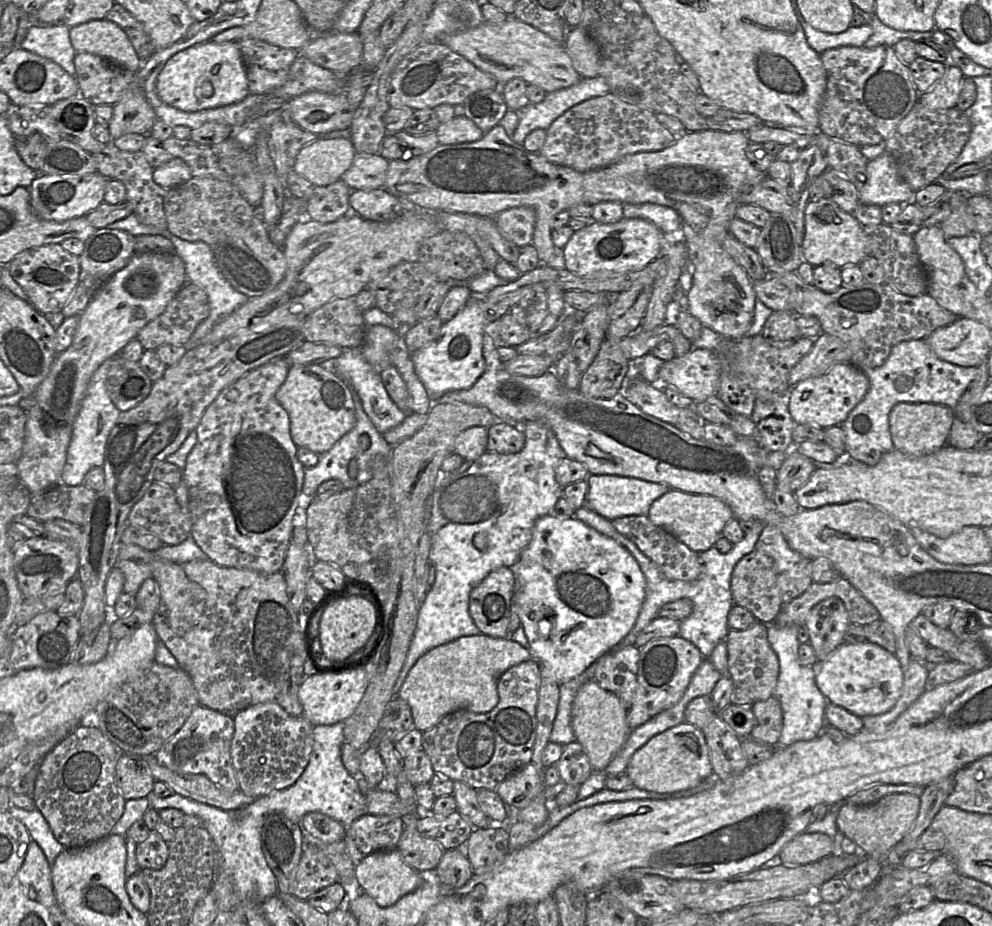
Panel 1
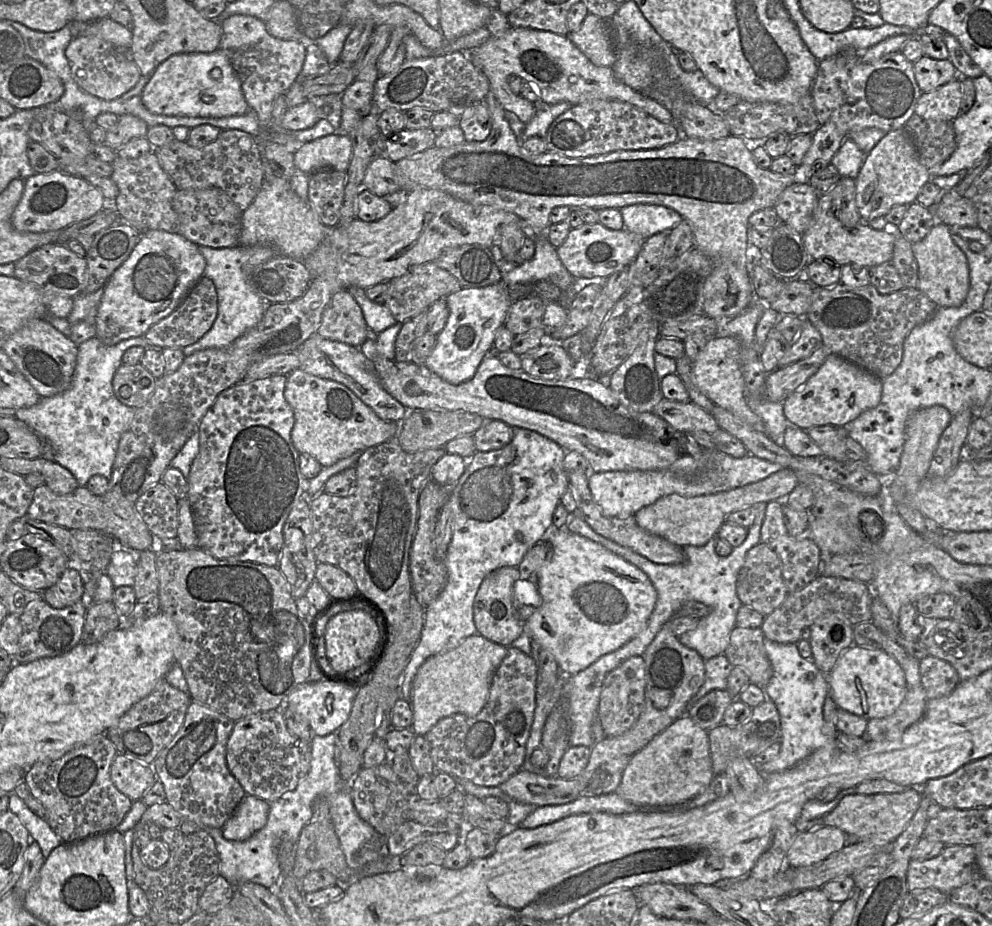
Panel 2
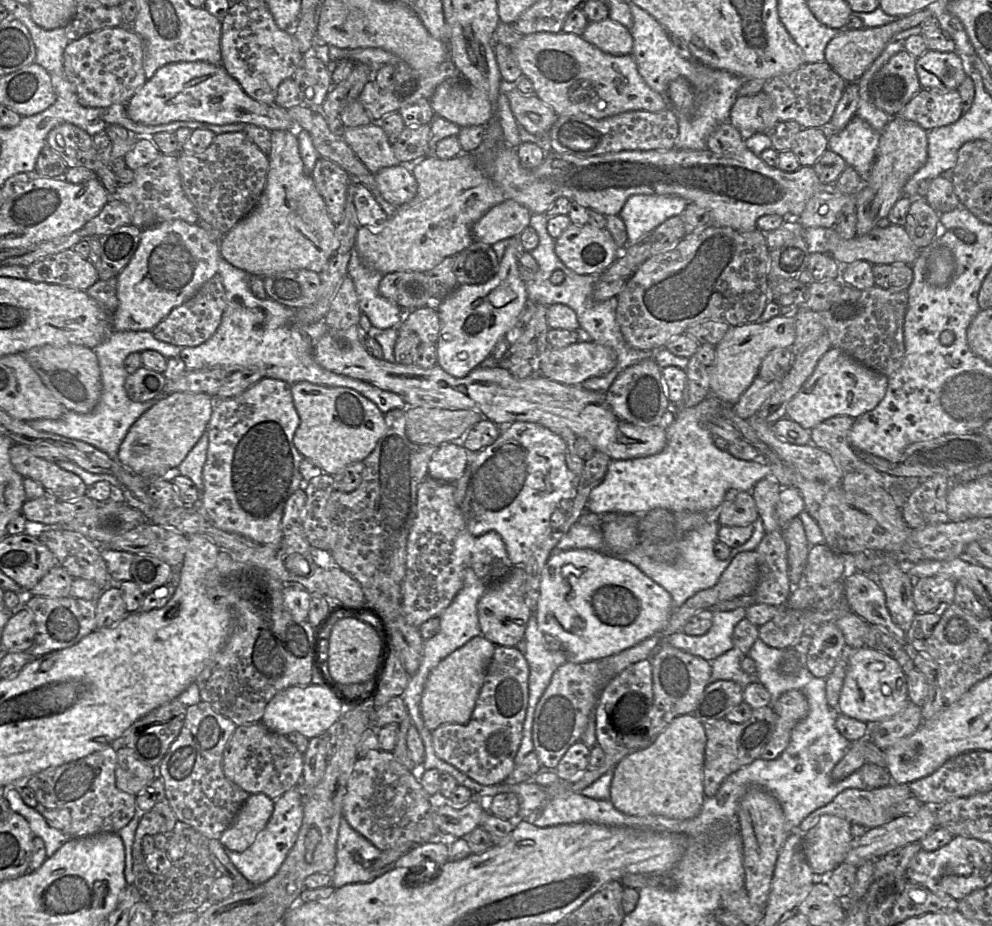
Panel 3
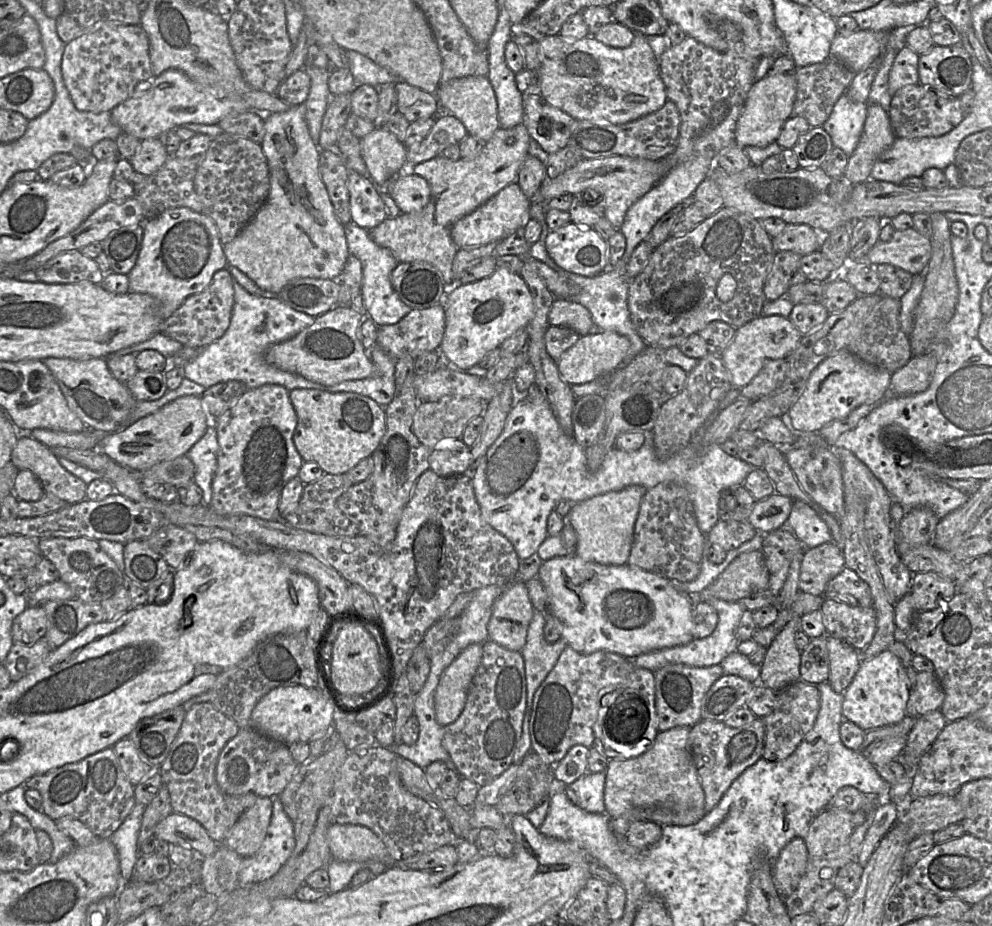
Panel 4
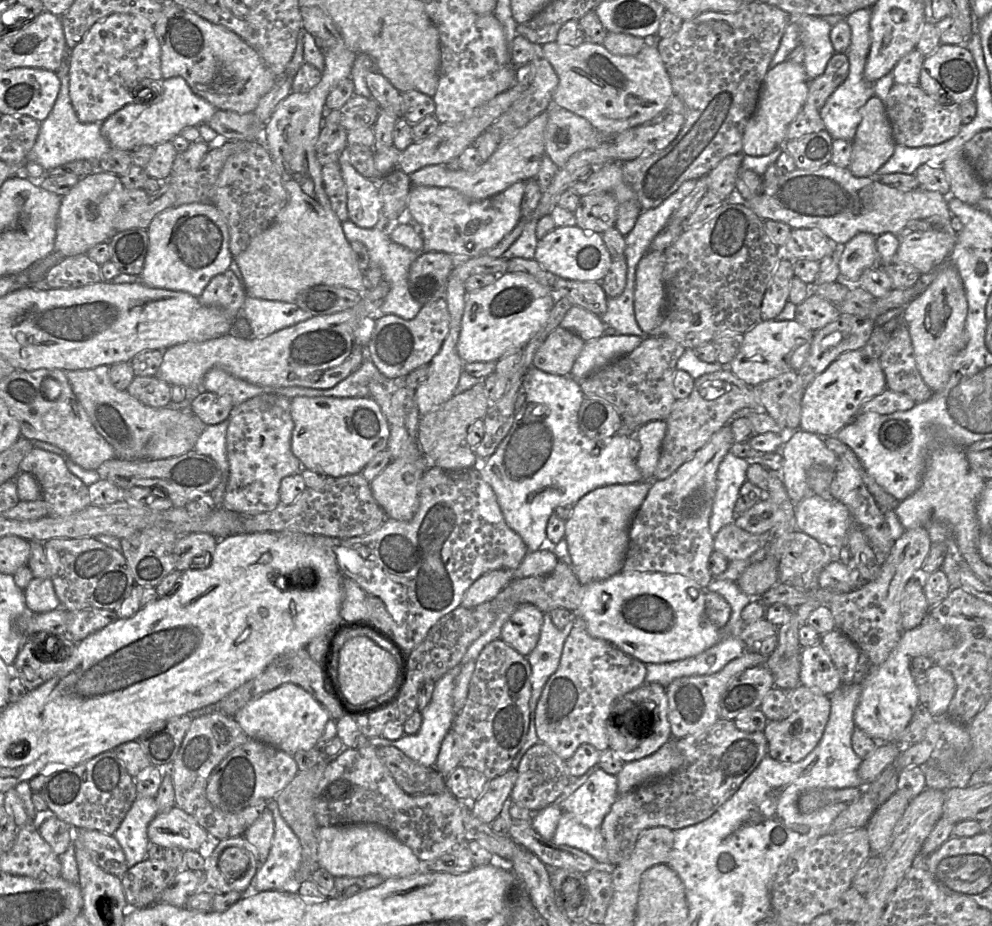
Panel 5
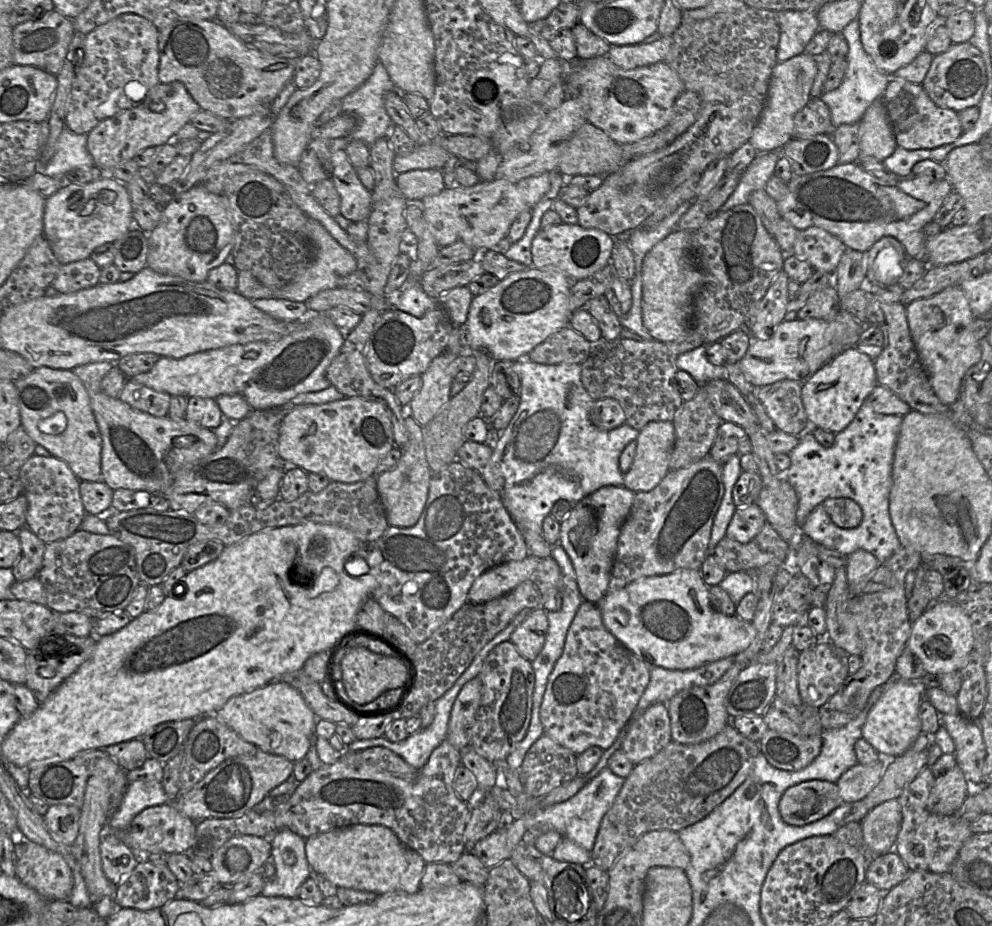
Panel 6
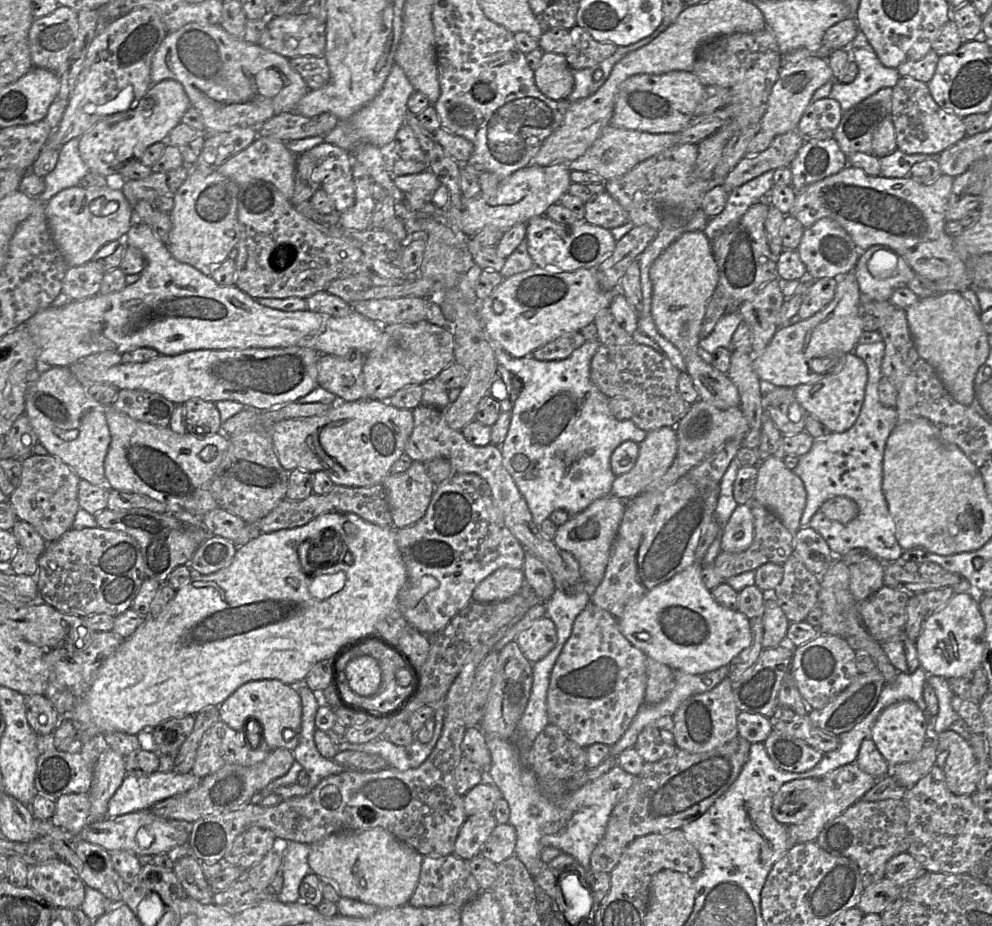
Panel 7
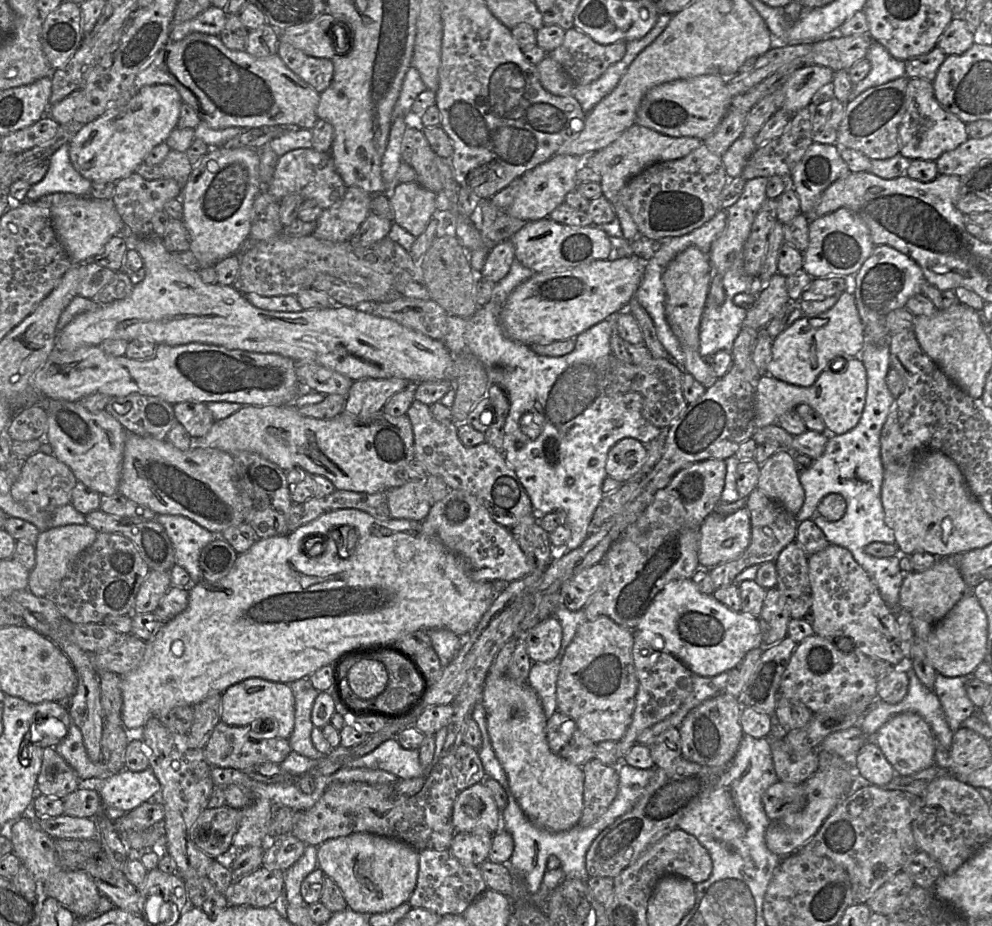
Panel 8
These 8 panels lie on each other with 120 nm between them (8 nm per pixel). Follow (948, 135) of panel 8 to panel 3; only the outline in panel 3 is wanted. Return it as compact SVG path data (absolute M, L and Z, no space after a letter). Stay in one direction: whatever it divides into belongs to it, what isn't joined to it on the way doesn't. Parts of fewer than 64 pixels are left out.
M921 89L897 117L915 122L929 131L956 122L962 114L962 101L957 89L944 93Z

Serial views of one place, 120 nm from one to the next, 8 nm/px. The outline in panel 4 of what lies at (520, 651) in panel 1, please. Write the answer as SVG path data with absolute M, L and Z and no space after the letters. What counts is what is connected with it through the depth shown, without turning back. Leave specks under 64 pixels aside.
M470 644L441 675L434 698L435 717L441 726L455 722L463 711L482 654L482 644Z

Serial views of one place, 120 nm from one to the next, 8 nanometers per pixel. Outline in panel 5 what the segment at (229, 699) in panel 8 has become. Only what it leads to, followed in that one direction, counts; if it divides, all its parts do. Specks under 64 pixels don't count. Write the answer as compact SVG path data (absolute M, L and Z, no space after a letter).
M284 683L249 701L233 718L249 738L294 755L298 751L315 748L330 714L302 687Z

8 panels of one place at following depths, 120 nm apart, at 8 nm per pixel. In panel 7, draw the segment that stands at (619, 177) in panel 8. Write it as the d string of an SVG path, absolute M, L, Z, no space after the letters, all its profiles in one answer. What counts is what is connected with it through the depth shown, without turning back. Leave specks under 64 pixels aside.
M608 125L582 156L568 163L568 167L570 171L594 172L605 182L626 174L642 161L676 145L682 145L678 143L677 134L652 134Z

